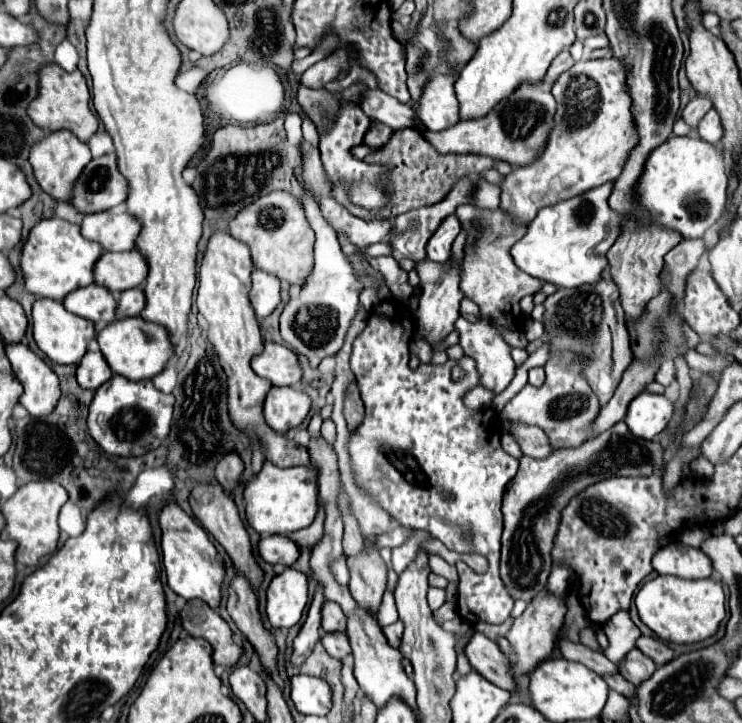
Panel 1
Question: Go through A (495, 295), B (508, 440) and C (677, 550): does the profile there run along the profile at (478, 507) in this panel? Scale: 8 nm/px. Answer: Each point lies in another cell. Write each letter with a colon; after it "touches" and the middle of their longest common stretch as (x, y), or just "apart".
A: touches (475, 366)
B: touches (506, 451)
C: apart

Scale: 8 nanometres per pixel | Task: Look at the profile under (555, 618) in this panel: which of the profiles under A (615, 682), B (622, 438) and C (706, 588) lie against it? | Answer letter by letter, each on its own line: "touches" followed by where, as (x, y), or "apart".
A: apart
B: touches (537, 595)
C: apart

